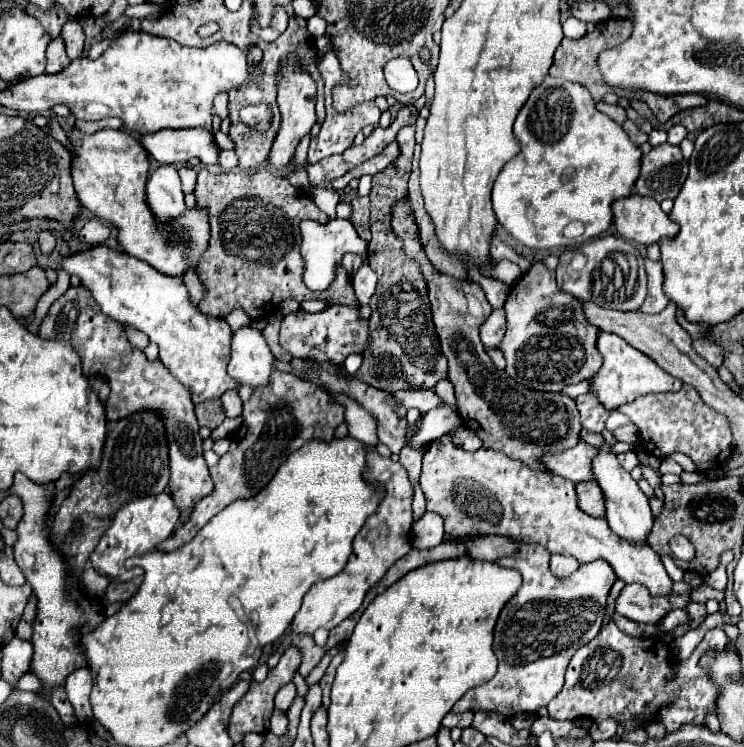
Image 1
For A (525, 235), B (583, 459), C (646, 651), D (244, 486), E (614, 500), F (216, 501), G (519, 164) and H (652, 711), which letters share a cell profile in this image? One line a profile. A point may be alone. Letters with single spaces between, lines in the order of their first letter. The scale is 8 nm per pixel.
A G
B
C H
D F
E

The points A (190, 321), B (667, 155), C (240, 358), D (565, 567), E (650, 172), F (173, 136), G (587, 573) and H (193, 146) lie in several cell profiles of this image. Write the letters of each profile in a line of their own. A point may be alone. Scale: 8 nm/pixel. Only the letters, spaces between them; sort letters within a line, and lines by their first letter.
A
B E
C
D
F H
G

